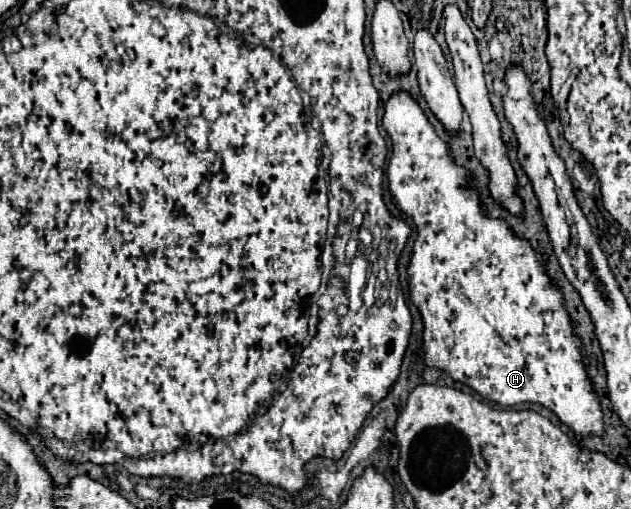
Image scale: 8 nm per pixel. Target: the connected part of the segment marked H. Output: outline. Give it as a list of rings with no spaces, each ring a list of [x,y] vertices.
[[[398,92],[386,102],[382,124],[392,140],[388,184],[394,204],[408,214],[418,228],[408,274],[412,302],[418,306],[424,320],[426,364],[444,370],[456,382],[468,384],[480,396],[500,406],[540,402],[576,434],[600,436],[604,430],[602,410],[584,370],[580,340],[572,332],[562,296],[544,272],[542,258],[526,240],[520,240],[504,220],[484,216],[478,190],[464,188],[468,170],[454,164],[446,152],[446,144],[438,138],[434,126],[408,92]]]

